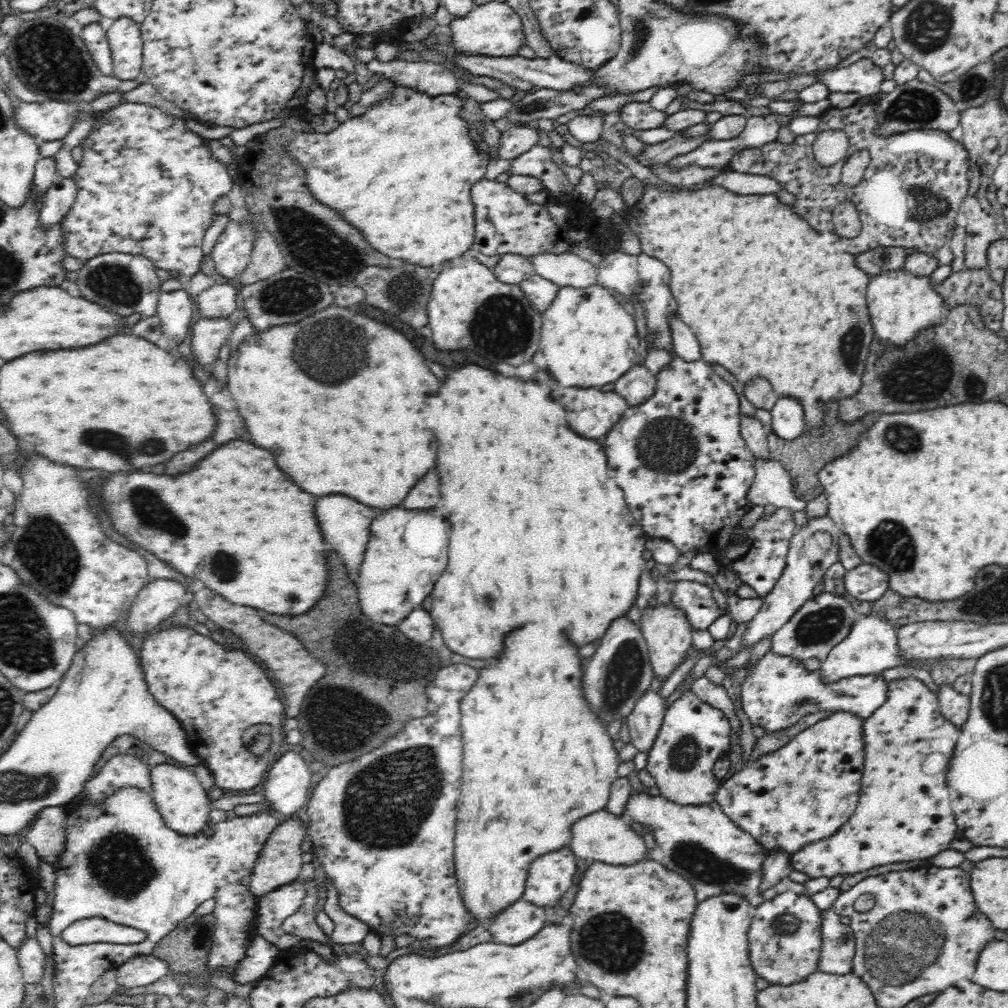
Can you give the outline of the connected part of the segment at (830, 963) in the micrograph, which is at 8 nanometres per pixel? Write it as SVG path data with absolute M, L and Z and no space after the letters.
M833 909L820 911L821 945L817 968L824 972L845 973L851 970L854 935L849 925L842 924Z

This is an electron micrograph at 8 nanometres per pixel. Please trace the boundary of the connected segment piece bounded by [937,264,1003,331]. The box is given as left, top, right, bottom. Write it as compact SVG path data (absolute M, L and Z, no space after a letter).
M986 265L966 267L953 272L937 284L943 294L945 308L955 308L960 304L978 304L984 311L985 320L996 331L1001 331L1003 320L1003 297L1001 282L992 275Z

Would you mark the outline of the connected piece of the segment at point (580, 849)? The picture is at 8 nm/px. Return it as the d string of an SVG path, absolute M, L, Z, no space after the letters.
M607 808L575 820L570 825L570 832L572 834L568 847L577 859L590 858L590 860L619 865L624 862L634 862L634 860L646 856L646 848L644 848L642 838L631 829L625 819Z

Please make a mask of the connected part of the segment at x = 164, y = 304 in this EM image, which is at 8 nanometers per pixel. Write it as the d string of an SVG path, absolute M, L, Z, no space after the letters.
M186 288L160 292L157 315L161 319L164 335L171 342L179 344L185 338L186 332L199 317L197 305Z

